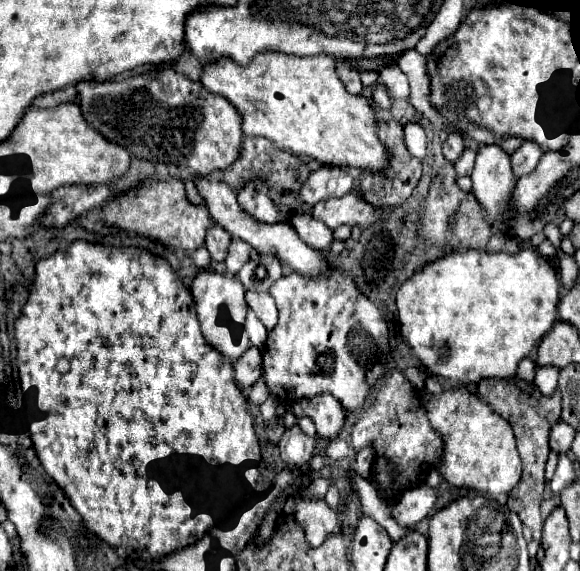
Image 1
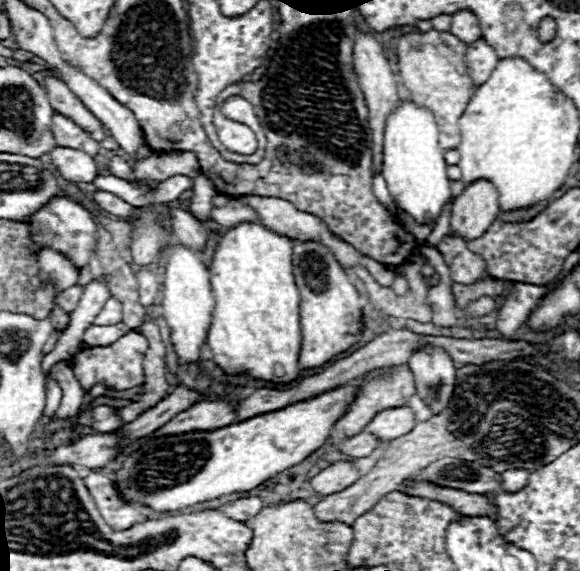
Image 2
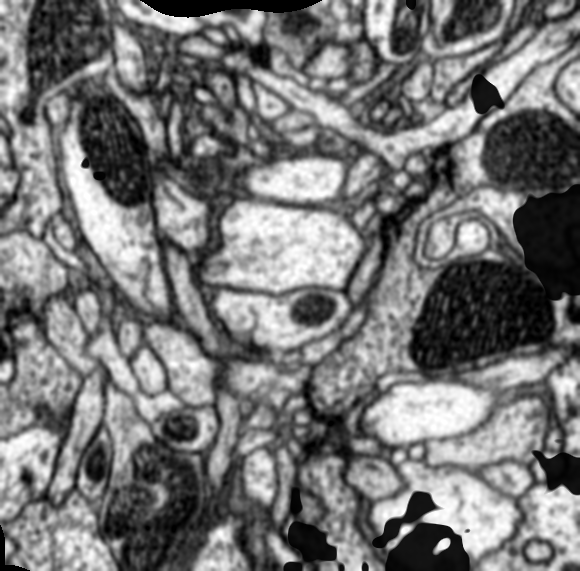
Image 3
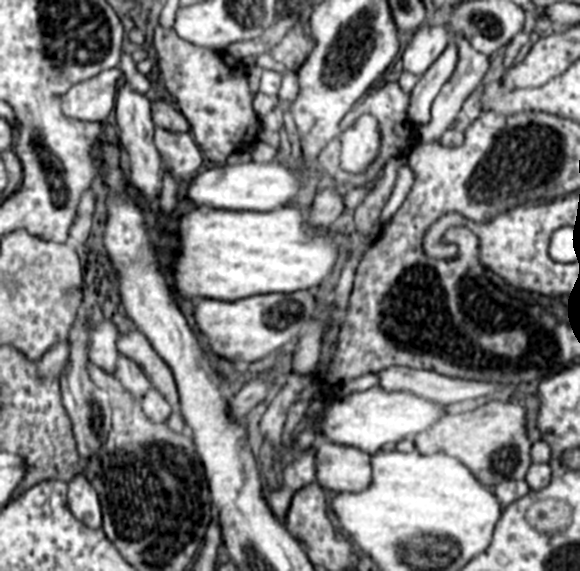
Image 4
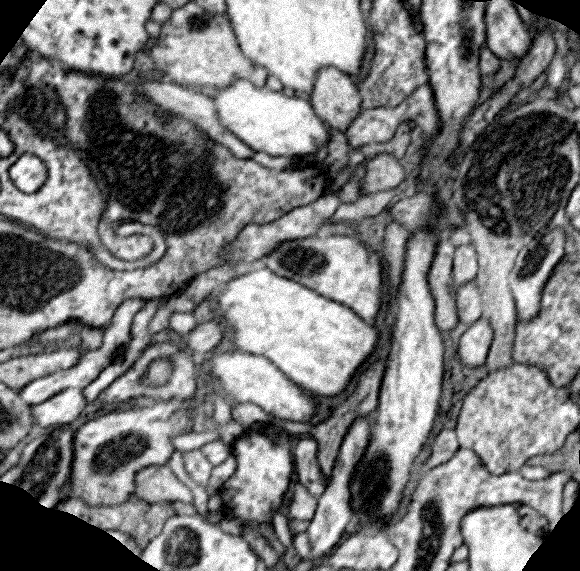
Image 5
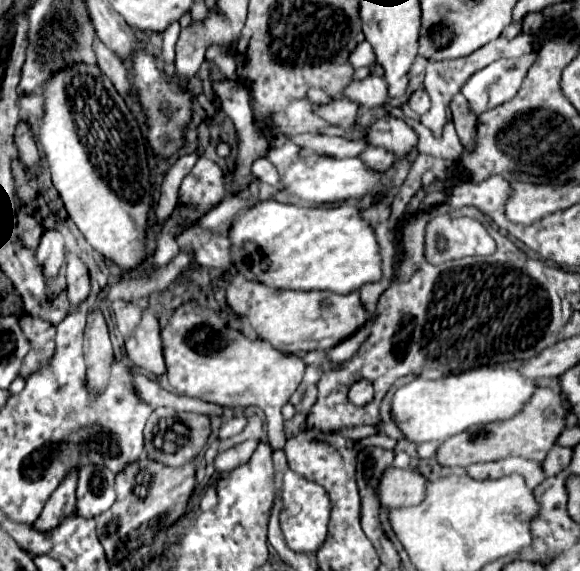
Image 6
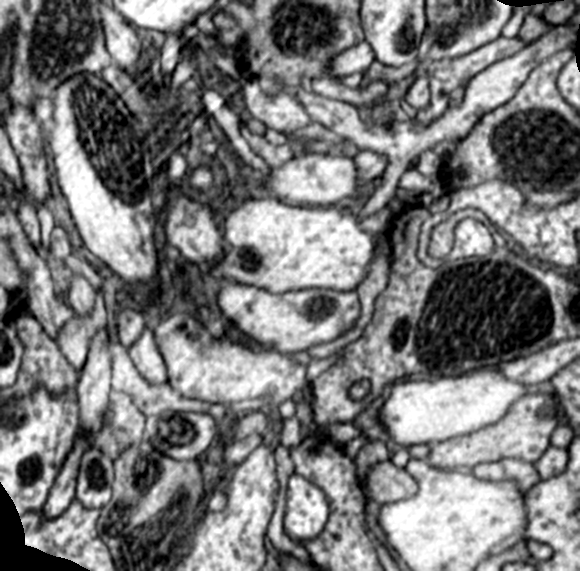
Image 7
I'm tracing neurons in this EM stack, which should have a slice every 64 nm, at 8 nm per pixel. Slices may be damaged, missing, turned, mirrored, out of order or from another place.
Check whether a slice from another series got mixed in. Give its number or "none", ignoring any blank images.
1

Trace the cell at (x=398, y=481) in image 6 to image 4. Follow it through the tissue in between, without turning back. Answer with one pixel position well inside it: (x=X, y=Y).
(x=344, y=469)

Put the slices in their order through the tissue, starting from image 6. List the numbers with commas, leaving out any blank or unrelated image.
6, 7, 3, 2, 5, 4

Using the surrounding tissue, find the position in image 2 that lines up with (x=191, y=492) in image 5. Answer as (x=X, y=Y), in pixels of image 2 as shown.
(x=63, y=318)

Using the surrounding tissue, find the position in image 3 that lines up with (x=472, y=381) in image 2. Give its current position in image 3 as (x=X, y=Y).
(x=189, y=464)

